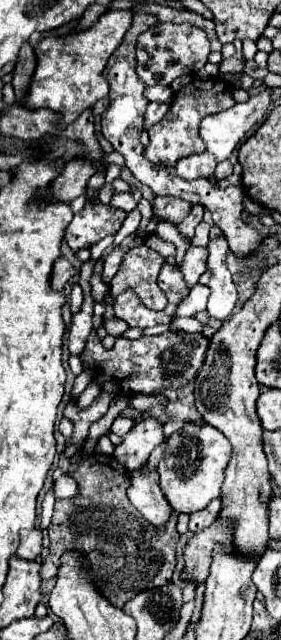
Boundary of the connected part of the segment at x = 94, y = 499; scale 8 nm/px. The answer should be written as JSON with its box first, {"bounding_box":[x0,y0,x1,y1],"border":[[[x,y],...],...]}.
{"bounding_box":[41,451,179,607],"border":[[[81,451],[71,457],[71,465],[67,471],[71,477],[75,477],[77,483],[81,483],[81,491],[73,499],[59,499],[55,501],[55,513],[53,521],[49,525],[49,539],[51,539],[51,551],[47,561],[41,565],[41,577],[51,579],[57,575],[57,569],[61,567],[59,557],[67,551],[79,551],[85,559],[85,571],[93,575],[93,585],[105,599],[109,599],[115,607],[123,607],[129,599],[133,599],[137,593],[153,587],[167,585],[171,581],[171,575],[175,571],[175,547],[179,541],[179,533],[175,525],[165,525],[165,527],[155,527],[151,525],[133,505],[127,501],[127,485],[129,485],[129,471],[113,457],[113,455],[87,455],[83,457]]]}

